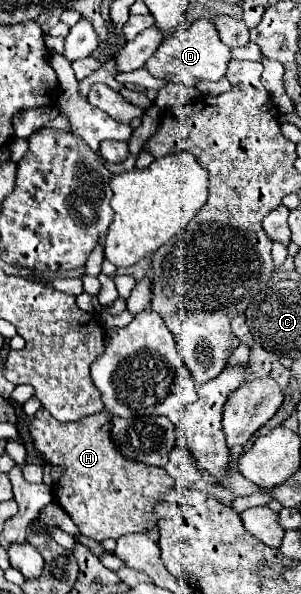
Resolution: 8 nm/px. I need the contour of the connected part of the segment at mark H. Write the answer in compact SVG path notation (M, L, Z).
M40 408L30 422L30 436L36 450L48 464L64 470L60 480L52 486L52 494L78 526L80 534L96 542L106 538L118 540L124 534L136 532L152 534L152 504L154 500L162 500L162 492L174 484L166 468L134 462L120 454L110 430L112 416L106 410L74 424L62 424L48 410Z

